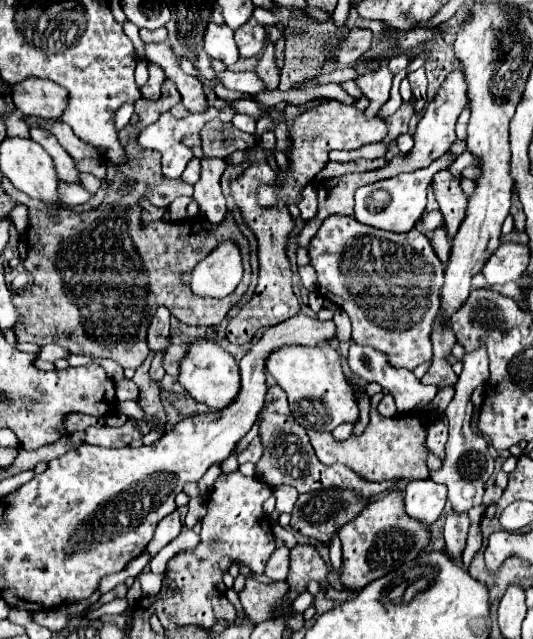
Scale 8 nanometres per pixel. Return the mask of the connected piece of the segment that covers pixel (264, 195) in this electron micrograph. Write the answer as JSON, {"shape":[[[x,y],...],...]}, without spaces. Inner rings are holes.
{"shape":[[[324,100],[322,104],[306,110],[298,118],[288,122],[288,170],[278,168],[278,178],[274,186],[260,186],[256,190],[258,204],[262,208],[272,208],[280,202],[298,204],[302,198],[302,190],[306,184],[328,164],[328,152],[330,150],[356,150],[366,144],[382,142],[388,134],[388,126],[384,120],[378,118],[366,118],[364,112],[360,112],[356,106],[340,104],[338,100]]]}

